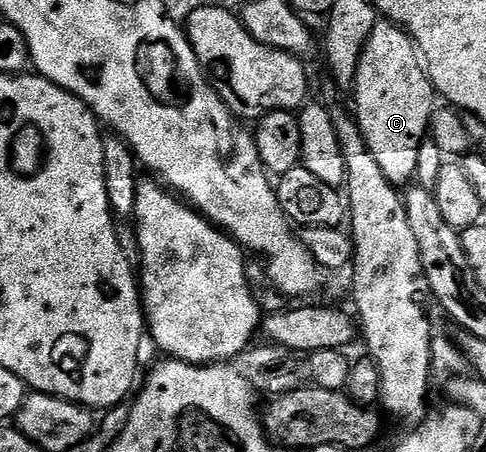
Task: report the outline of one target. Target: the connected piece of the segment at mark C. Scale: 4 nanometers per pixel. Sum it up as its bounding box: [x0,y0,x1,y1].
[354,21,438,185]

